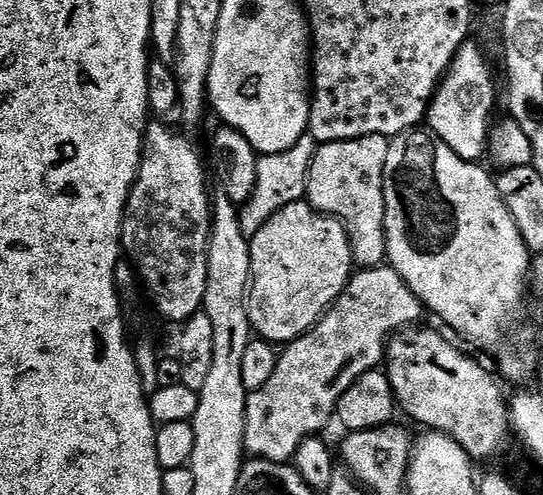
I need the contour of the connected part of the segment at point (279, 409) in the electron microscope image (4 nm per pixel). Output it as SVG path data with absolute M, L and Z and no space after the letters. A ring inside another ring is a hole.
M389 265L362 268L346 283L342 294L319 318L318 323L306 334L301 334L279 353L276 372L272 372L268 384L259 390L251 390L246 396L246 454L266 458L269 462L289 463L305 438L321 435L322 429L335 417L338 401L364 372L377 370L386 357L386 343L392 335L418 322L424 315L422 301L404 284L400 275Z

